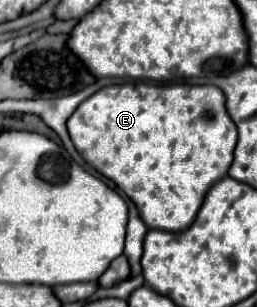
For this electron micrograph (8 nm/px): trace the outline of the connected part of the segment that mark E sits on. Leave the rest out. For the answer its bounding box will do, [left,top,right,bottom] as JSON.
[68,82,238,232]

